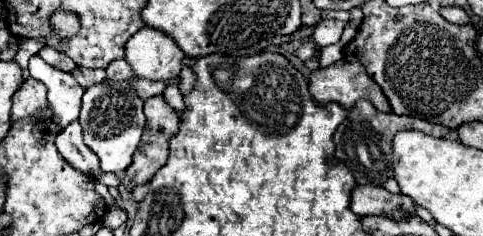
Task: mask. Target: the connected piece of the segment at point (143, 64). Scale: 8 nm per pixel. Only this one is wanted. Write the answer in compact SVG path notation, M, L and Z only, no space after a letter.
M151 26L141 28L125 46L125 60L137 78L175 80L181 72L183 50L171 38Z

